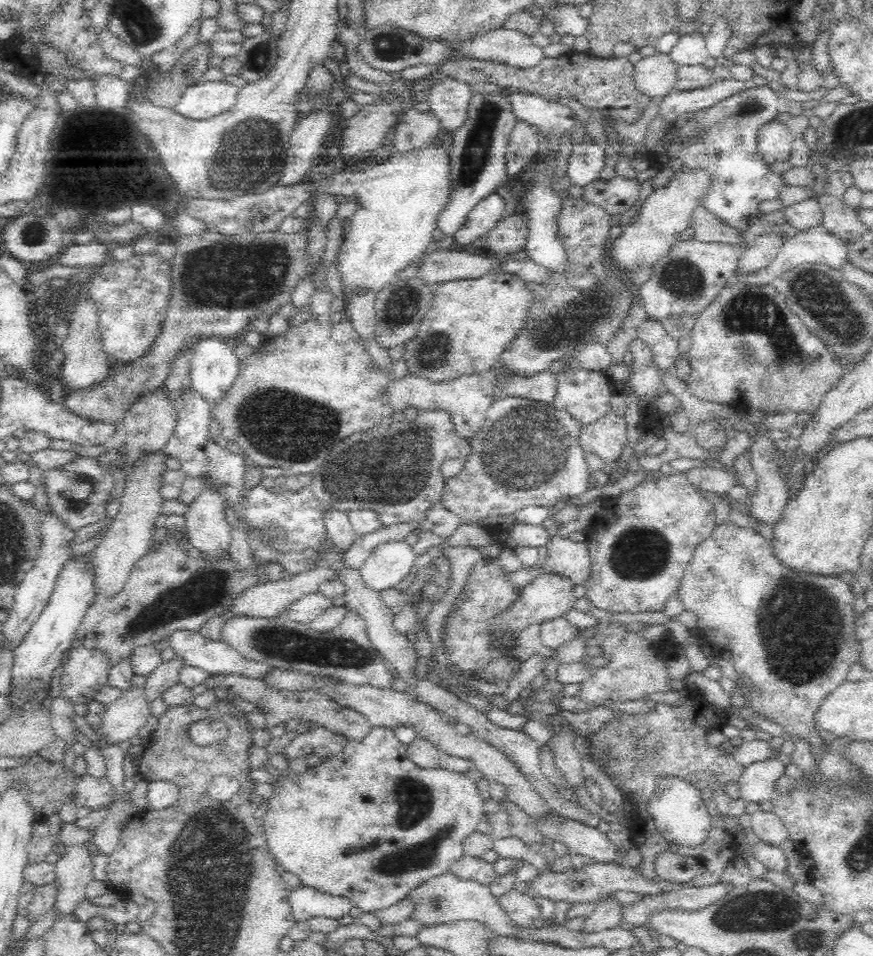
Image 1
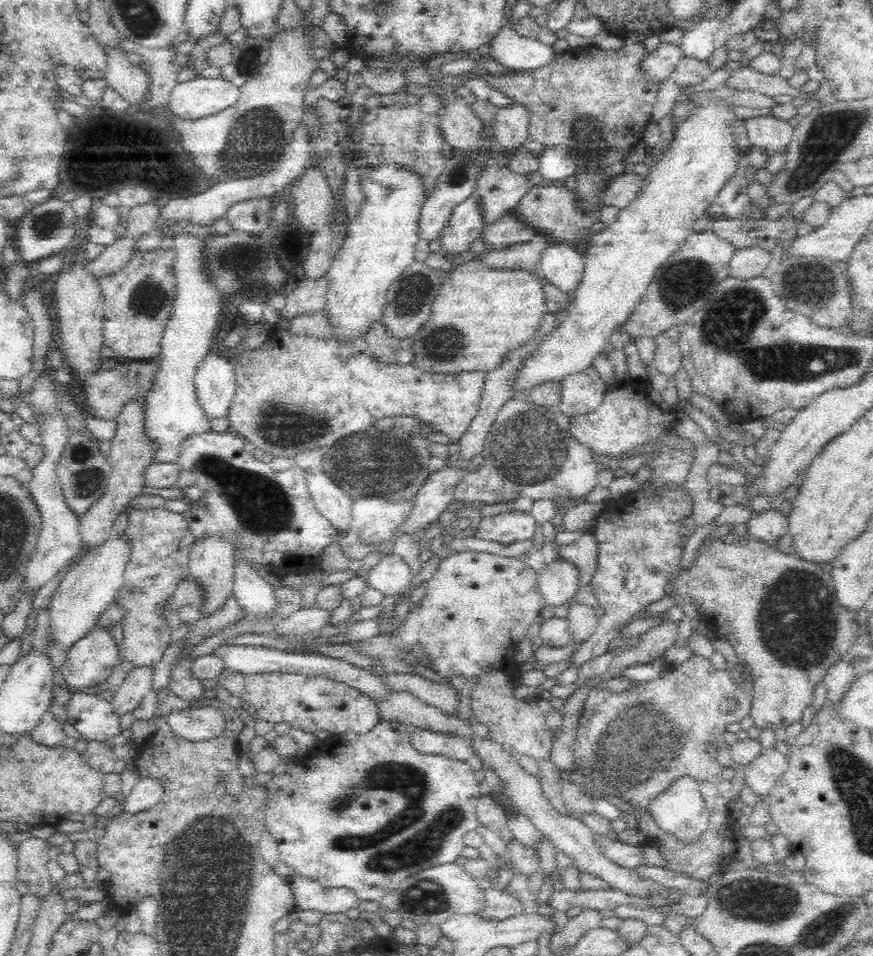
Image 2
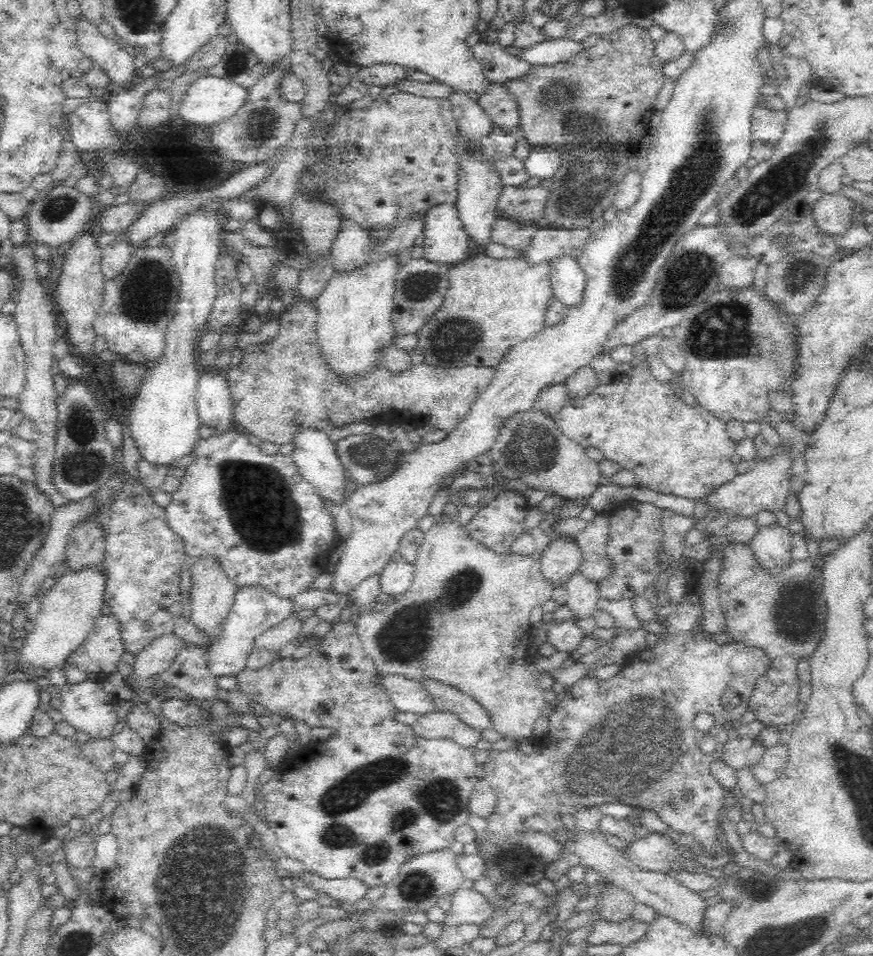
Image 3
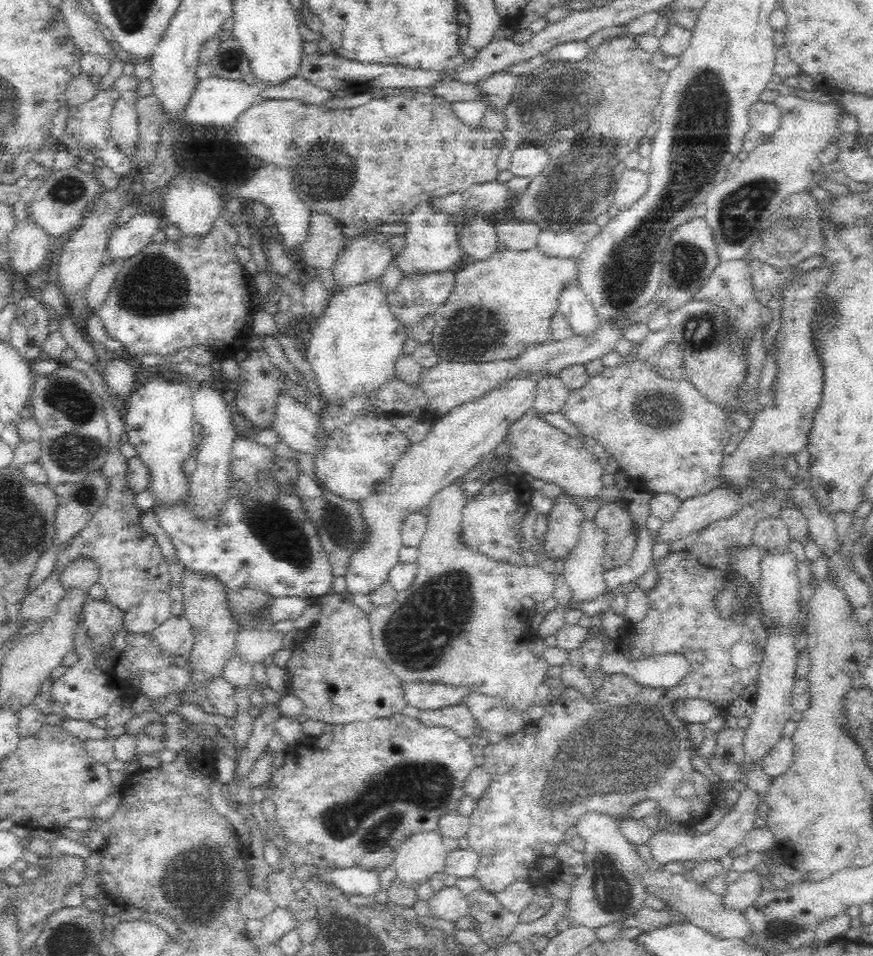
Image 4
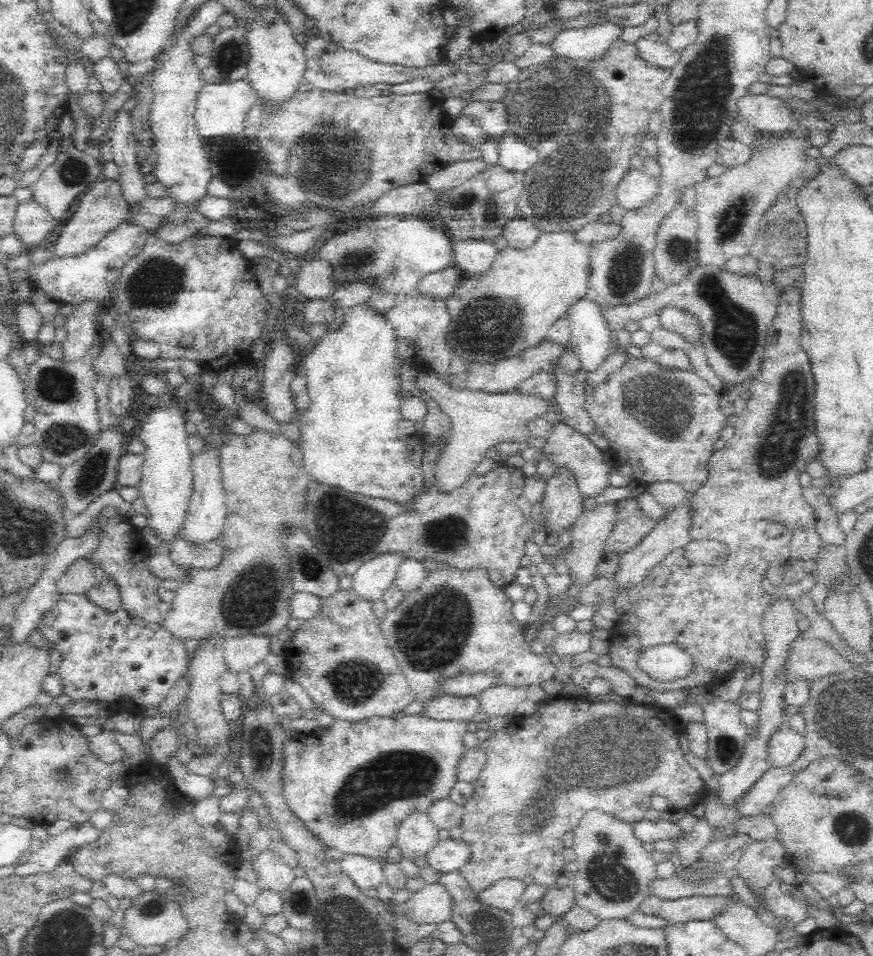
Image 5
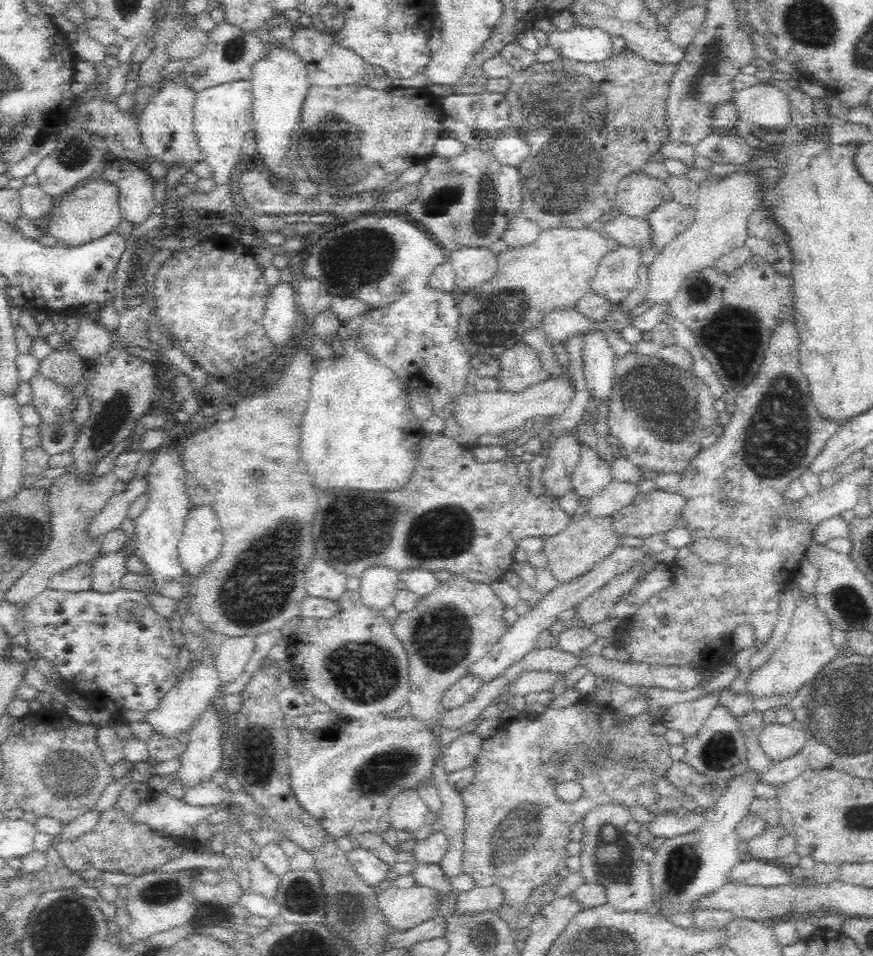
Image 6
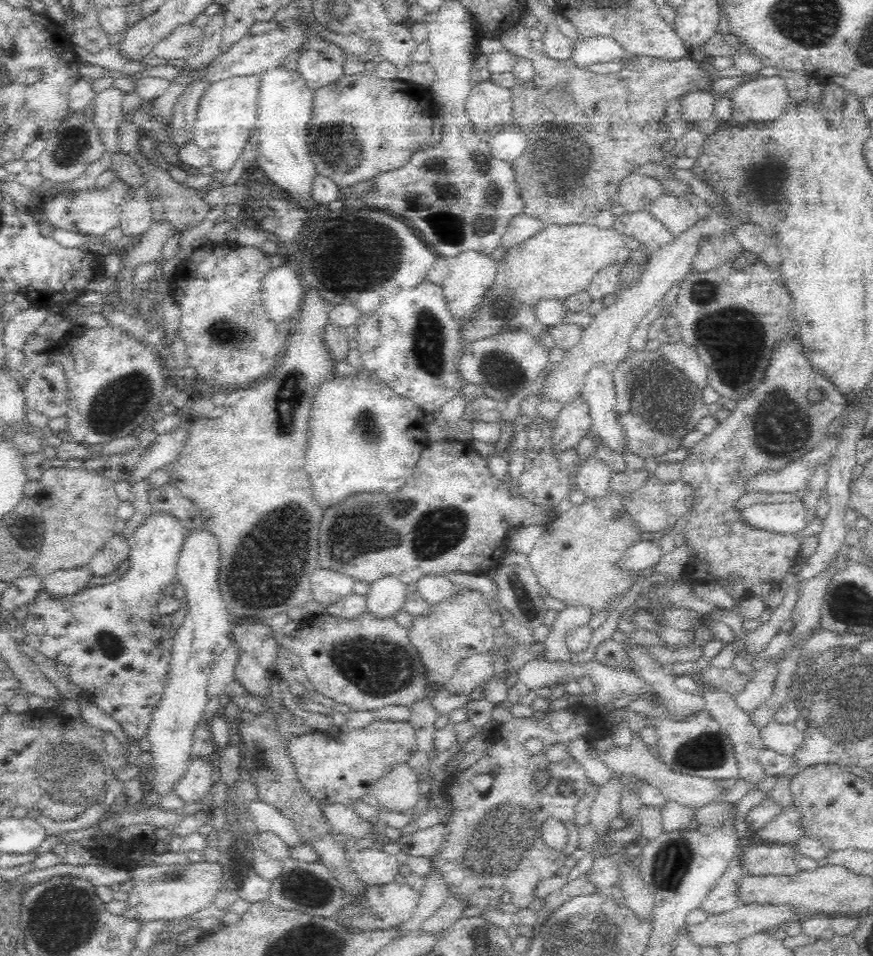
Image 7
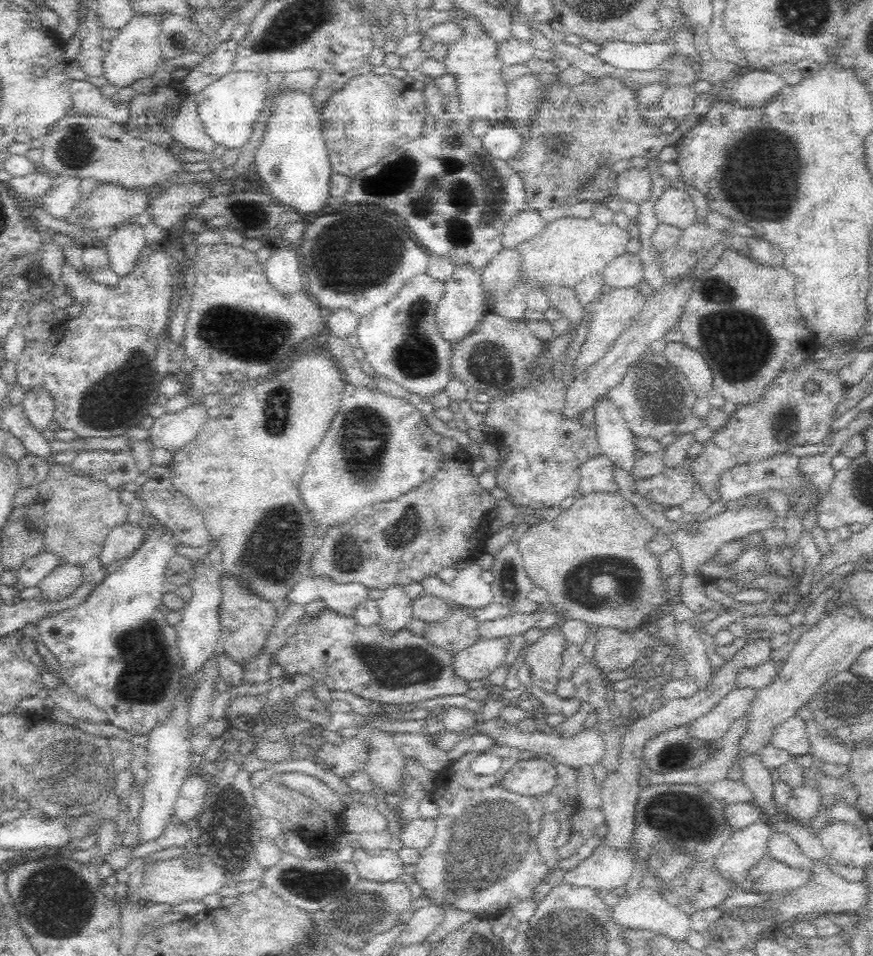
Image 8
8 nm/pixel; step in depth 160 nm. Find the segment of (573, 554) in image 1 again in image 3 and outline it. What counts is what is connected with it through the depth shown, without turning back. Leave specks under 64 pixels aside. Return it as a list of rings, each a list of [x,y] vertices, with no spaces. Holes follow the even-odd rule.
[[[600,512],[576,536],[582,556],[580,570],[596,582],[608,578],[613,570],[612,560],[606,553],[612,522],[613,516]]]

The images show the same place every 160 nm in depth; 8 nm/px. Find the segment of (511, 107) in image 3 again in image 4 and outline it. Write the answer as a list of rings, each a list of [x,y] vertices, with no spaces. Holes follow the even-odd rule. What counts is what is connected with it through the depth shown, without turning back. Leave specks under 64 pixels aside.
[[[510,69],[501,70],[491,74],[479,84],[479,88],[487,95],[487,104],[494,105],[498,111],[511,100],[512,92],[519,82],[519,76]]]

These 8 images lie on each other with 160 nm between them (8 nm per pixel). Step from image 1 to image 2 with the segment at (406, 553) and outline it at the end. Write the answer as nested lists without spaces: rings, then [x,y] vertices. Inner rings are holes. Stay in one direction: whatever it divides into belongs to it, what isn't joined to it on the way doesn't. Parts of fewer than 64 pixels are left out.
[[[388,553],[366,573],[368,586],[379,590],[385,597],[402,594],[414,578],[404,560]]]

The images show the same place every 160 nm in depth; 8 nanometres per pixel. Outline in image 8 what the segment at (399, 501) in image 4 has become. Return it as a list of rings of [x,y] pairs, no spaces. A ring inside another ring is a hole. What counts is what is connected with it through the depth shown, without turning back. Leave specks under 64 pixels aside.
[[[390,586],[384,589],[382,598],[378,600],[378,610],[379,625],[390,635],[410,629],[410,622],[414,621],[413,600],[402,586]]]

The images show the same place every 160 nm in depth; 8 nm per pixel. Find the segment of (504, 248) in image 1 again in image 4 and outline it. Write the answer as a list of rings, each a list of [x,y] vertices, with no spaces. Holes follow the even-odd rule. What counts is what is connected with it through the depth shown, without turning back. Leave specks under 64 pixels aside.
[[[528,221],[506,222],[494,226],[497,238],[506,249],[526,251],[534,248],[543,231],[536,223]]]

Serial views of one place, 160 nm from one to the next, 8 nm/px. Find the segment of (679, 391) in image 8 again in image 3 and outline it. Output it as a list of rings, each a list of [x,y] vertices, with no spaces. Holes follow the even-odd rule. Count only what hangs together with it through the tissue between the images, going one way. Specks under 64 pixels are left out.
[[[644,359],[627,366],[627,370],[618,373],[609,383],[598,383],[584,398],[569,397],[553,418],[569,439],[585,448],[598,448],[606,459],[634,472],[638,487],[699,502],[736,476],[736,463],[731,456],[737,441],[728,437],[726,421],[691,400],[684,401],[674,392],[671,383],[654,379],[649,362]]]

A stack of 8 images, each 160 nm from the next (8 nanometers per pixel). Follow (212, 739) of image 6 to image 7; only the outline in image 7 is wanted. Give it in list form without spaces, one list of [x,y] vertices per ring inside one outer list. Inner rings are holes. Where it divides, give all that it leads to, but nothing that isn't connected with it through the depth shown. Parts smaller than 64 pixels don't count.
[[[194,758],[190,760],[186,774],[180,778],[174,793],[184,804],[198,804],[204,801],[212,784],[216,781],[215,761],[206,758]]]

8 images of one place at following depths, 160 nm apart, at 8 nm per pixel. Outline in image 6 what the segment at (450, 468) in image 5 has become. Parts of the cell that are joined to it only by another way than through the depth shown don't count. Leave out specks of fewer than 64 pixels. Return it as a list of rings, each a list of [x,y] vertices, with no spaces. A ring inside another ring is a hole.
[[[567,364],[560,368],[560,372],[552,375],[539,383],[533,384],[526,390],[518,393],[490,391],[463,393],[454,402],[452,413],[460,423],[458,436],[454,441],[467,447],[478,446],[478,440],[485,435],[498,436],[510,430],[525,428],[528,422],[533,422],[536,417],[552,417],[563,414],[569,407],[570,401],[574,399],[574,377],[568,373]]]

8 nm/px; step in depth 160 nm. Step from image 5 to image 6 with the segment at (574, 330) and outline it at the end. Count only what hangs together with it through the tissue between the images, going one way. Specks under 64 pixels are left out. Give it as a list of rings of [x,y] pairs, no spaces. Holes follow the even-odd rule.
[[[592,330],[586,334],[582,348],[582,367],[589,396],[596,402],[606,402],[612,396],[615,355],[604,331]]]

